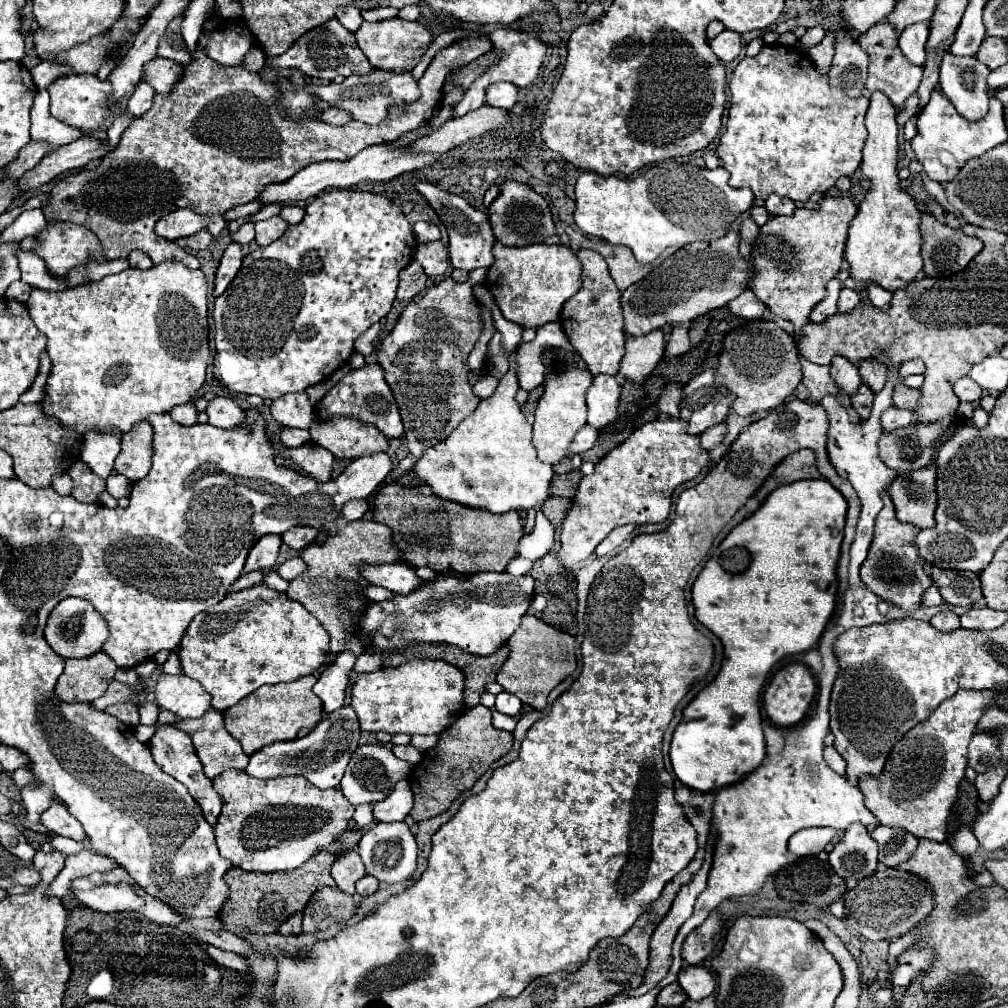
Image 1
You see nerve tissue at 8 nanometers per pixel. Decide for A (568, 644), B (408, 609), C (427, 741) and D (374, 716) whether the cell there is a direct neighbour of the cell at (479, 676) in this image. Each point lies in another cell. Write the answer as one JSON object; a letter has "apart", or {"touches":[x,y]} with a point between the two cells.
{"A":{"touches":[504,662]},"B":{"touches":[441,642]},"C":"apart","D":{"touches":[443,660]}}

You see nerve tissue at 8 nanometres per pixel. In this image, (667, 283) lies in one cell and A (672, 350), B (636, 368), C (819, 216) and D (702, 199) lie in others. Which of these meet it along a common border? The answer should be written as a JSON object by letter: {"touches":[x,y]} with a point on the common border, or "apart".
{"A":{"touches":[680,323]},"B":{"touches":[644,334]},"C":{"touches":[752,274]},"D":{"touches":[706,240]}}

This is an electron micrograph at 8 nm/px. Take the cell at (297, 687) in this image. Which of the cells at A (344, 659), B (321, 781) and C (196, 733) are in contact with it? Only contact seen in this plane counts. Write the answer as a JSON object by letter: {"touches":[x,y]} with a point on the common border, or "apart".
{"A":{"touches":[317,695]},"B":{"touches":[286,740]},"C":{"touches":[233,736]}}

